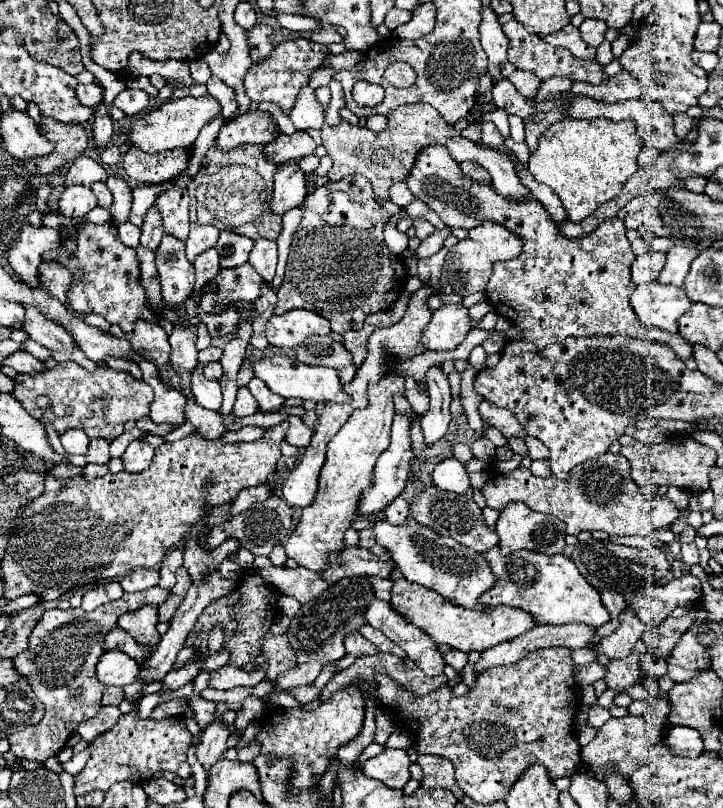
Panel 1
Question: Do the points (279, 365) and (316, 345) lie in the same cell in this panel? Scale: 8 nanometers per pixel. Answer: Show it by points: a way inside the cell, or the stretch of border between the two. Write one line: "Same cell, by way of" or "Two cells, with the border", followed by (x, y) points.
Two cells, with the border (295, 358), (299, 360), (299, 362), (303, 362), (303, 364), (334, 368), (335, 370), (337, 370), (337, 372), (339, 372), (341, 382), (344, 385)

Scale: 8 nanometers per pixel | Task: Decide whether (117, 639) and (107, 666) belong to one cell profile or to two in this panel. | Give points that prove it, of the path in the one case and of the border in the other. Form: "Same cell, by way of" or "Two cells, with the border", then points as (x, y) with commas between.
Two cells, with the border (104, 652), (119, 650), (119, 652), (124, 652), (139, 663)

